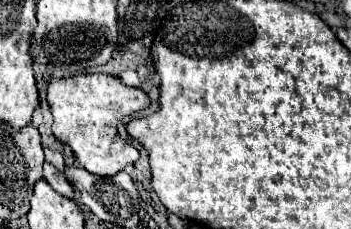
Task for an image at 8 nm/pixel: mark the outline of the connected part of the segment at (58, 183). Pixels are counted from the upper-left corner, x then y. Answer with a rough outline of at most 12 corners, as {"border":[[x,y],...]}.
{"border":[[44,163],[44,181],[56,193],[74,199],[64,173]]}

